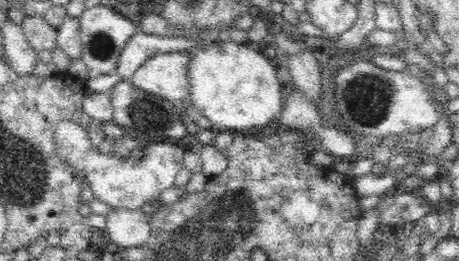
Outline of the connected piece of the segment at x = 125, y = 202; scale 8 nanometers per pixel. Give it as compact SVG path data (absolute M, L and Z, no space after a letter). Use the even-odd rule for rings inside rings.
M59 121L55 127L57 154L75 166L75 171L83 176L83 183L92 189L93 197L109 204L114 209L141 209L144 203L153 201L163 191L175 186L179 169L183 166L185 151L173 144L151 144L145 147L144 156L136 160L132 154L127 159L115 155L99 153L87 132L74 121Z

